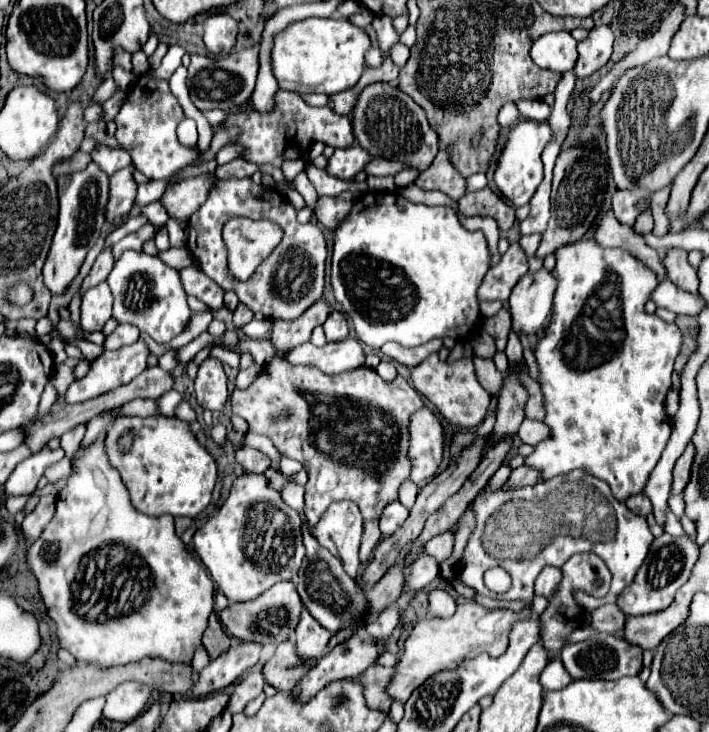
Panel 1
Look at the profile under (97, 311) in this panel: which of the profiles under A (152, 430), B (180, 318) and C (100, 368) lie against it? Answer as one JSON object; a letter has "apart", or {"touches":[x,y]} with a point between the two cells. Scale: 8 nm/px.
{"A":"apart","B":{"touches":[112,297]},"C":"apart"}

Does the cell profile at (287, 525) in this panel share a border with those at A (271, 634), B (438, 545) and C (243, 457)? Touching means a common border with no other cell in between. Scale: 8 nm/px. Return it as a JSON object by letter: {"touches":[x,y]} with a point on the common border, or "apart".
{"A":{"touches":[261,593]},"B":"apart","C":{"touches":[254,472]}}

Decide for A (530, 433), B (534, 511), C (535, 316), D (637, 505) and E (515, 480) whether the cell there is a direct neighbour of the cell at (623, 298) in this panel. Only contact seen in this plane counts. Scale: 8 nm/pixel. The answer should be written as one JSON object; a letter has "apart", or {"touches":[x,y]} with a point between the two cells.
{"A":{"touches":[546,436]},"B":{"touches":[587,475]},"C":{"touches":[552,299]},"D":{"touches":[633,495]},"E":{"touches":[533,470]}}

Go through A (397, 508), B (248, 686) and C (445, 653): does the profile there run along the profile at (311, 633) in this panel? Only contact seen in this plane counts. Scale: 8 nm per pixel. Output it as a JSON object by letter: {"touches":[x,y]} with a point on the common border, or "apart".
{"A":"apart","B":"apart","C":"apart"}

